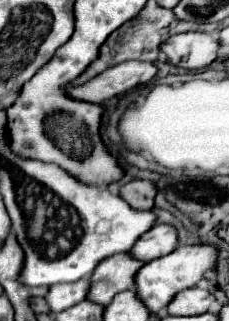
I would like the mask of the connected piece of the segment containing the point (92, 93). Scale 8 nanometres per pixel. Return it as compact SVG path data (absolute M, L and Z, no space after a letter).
M125 61L119 63L89 83L81 87L71 87L69 95L73 99L89 101L89 103L103 103L113 99L115 95L127 93L139 85L147 85L157 75L157 65L147 61Z

